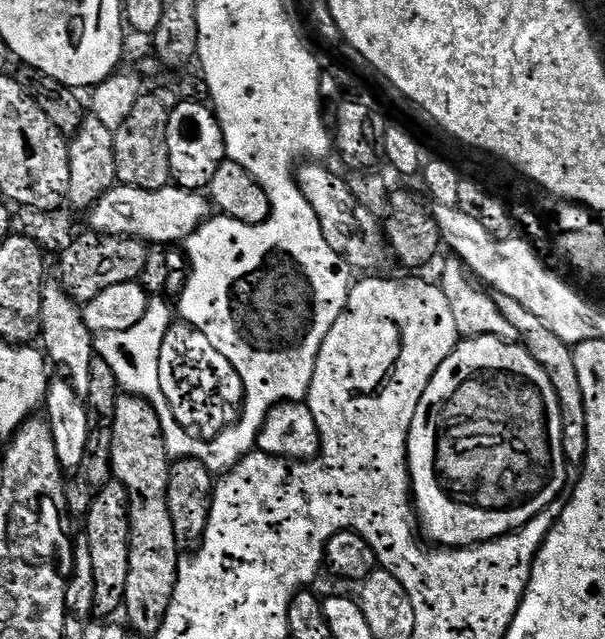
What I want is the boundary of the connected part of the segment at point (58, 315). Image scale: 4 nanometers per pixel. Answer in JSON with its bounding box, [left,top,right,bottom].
[41,281,94,393]

